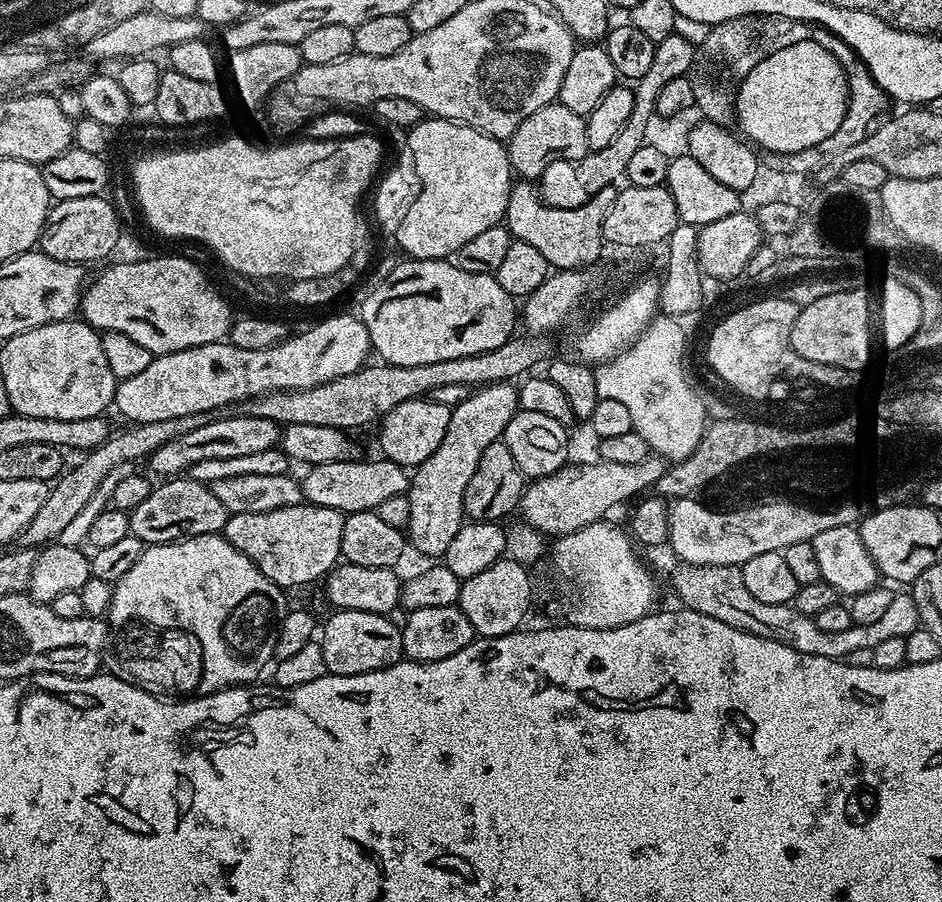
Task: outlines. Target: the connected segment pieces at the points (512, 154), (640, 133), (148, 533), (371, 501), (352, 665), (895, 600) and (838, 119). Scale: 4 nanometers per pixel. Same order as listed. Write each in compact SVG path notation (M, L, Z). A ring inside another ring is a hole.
M559 102L542 106L542 110L534 110L518 130L506 141L508 160L512 164L513 173L517 177L539 181L541 174L550 166L550 162L570 160L580 162L590 149L586 142L586 119L574 114L574 110L566 110Z
M675 34L670 38L662 38L662 42L656 44L650 71L642 74L642 78L635 81L636 101L634 102L634 114L630 114L630 122L626 122L618 138L614 138L614 142L610 142L610 146L606 146L598 154L599 159L604 159L606 167L613 168L617 174L623 173L624 167L630 162L630 157L638 150L638 146L642 146L649 139L648 123L656 116L656 103L662 86L667 86L672 79L679 76L688 76L692 71L695 57L696 45L686 42L686 38Z
M168 478L153 487L151 494L131 512L128 521L131 535L147 546L223 533L229 515L226 506L214 498L209 485L191 478Z
M353 458L309 467L305 471L308 473L302 476L304 500L310 504L326 506L330 510L347 514L373 511L378 506L382 506L386 498L403 496L407 493L410 476L403 466L383 458L359 460Z
M336 610L331 614L333 616L322 624L322 631L318 636L322 655L326 658L326 666L331 675L366 674L390 666L404 656L401 625L397 621L395 624L392 618L362 610L346 610L345 612ZM323 628L324 633L322 633Z
M681 563L679 567L672 576L672 588L683 607L698 614L706 614L710 618L718 618L718 622L726 622L740 632L749 632L755 636L770 638L774 642L782 642L802 654L844 660L854 650L873 648L885 638L906 637L915 628L921 627L918 606L911 594L904 590L893 595L890 607L880 615L878 622L852 624L846 630L826 634L826 630L818 630L813 617L802 614L794 606L758 602L758 598L753 598L750 590L746 590L739 567L694 566L685 563Z
M809 38L786 46L786 50L774 50L770 58L762 58L746 74L736 91L734 120L737 125L740 123L739 131L757 149L790 154L824 144L842 126L842 118L846 118L849 110L848 75L844 67L832 52Z

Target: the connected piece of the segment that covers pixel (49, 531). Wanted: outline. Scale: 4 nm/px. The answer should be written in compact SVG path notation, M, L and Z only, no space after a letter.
M215 408L209 412L186 414L182 418L166 418L166 422L132 424L131 426L124 426L128 428L122 429L121 432L116 433L115 431L102 446L83 453L77 459L80 461L73 468L71 465L67 470L60 473L58 479L48 489L48 497L42 506L42 510L38 510L38 514L34 514L30 526L24 528L23 543L28 546L45 546L59 541L62 530L66 530L68 523L81 512L82 506L86 506L86 502L90 502L90 494L94 494L94 490L98 490L98 482L102 482L102 478L106 478L106 474L114 466L132 464L137 462L136 460L142 459L143 456L144 459L151 457L152 453L166 442L170 442L190 430L198 430L198 426L206 426L210 422L219 420L221 415L221 409Z

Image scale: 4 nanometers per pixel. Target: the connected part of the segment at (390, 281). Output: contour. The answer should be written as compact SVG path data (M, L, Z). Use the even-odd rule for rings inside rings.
M448 258L443 260L401 259L400 265L394 270L394 274L390 274L390 278L386 278L386 282L382 282L382 286L378 290L374 290L374 294L370 294L370 298L366 298L364 304L359 305L358 315L370 334L372 352L375 355L380 355L377 357L383 363L394 366L426 366L430 362L446 362L446 358L466 358L474 354L482 354L486 350L498 350L498 346L502 346L502 342L513 339L515 332L512 331L515 330L516 324L518 328L517 301L510 294L506 294L506 290L502 290L502 286L498 286L495 275L470 274L470 270L462 270Z

